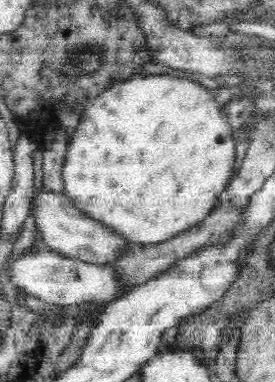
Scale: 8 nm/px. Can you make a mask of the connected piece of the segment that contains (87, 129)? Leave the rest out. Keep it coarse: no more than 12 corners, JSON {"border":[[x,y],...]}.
{"border":[[137,74],[85,108],[62,168],[140,246],[196,227],[235,177],[226,112]]}

